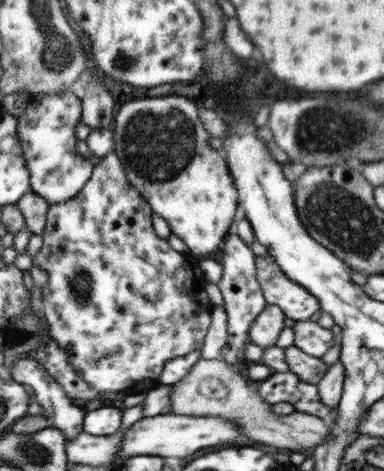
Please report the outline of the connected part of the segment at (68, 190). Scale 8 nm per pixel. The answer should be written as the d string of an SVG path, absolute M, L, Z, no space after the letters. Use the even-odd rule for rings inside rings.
M74 92L33 97L30 112L23 114L19 123L18 138L31 166L34 192L49 200L52 205L74 199L87 187L95 175L96 164L78 152L78 126L82 122L84 106Z

